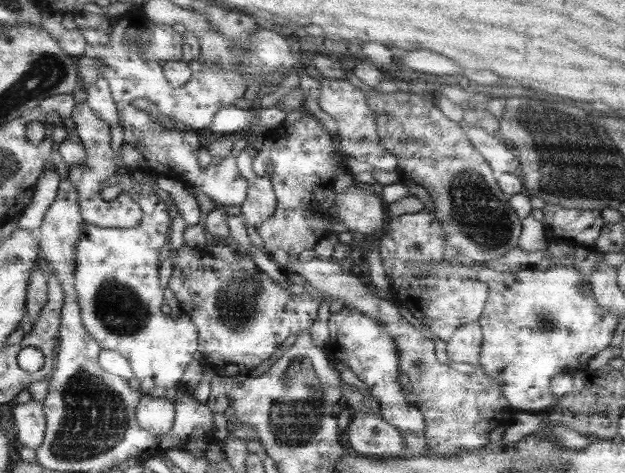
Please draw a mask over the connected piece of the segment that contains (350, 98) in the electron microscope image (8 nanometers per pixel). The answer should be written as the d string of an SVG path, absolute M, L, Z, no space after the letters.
M318 77L320 91L318 91L318 107L336 120L338 134L336 134L340 153L346 158L354 158L358 162L366 162L376 170L394 172L397 170L397 160L392 153L380 145L379 133L375 113L368 107L368 95L348 81L340 79L325 79Z

